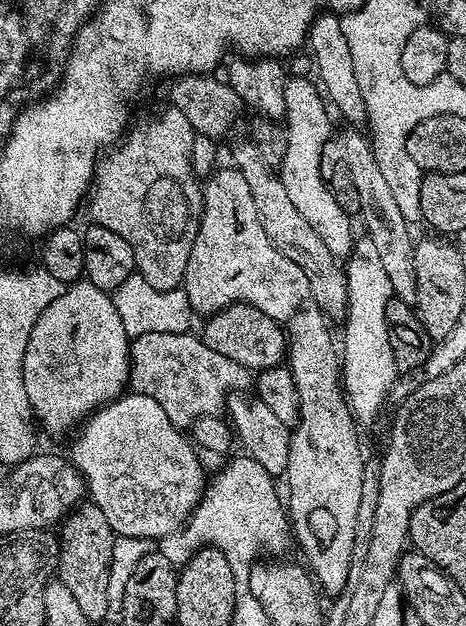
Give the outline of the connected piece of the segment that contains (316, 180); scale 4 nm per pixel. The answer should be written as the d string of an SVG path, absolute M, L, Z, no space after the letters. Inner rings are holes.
M292 74L286 83L284 115L287 145L285 157L279 168L279 176L288 191L289 201L300 211L301 217L308 221L329 251L338 259L346 258L354 247L355 233L351 227L352 216L349 216L337 204L336 197L324 181L321 155L324 147L332 140L329 107L312 79ZM329 112L329 113L328 113Z

